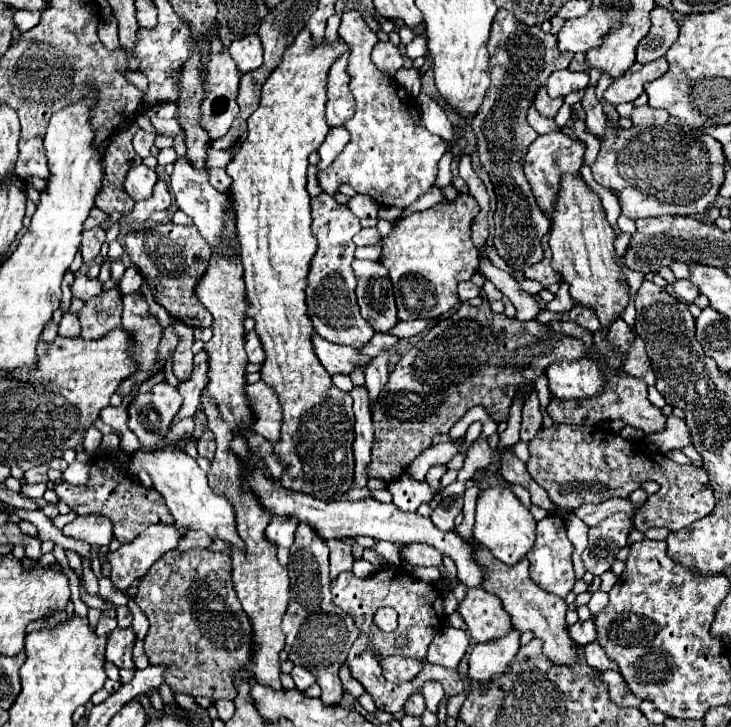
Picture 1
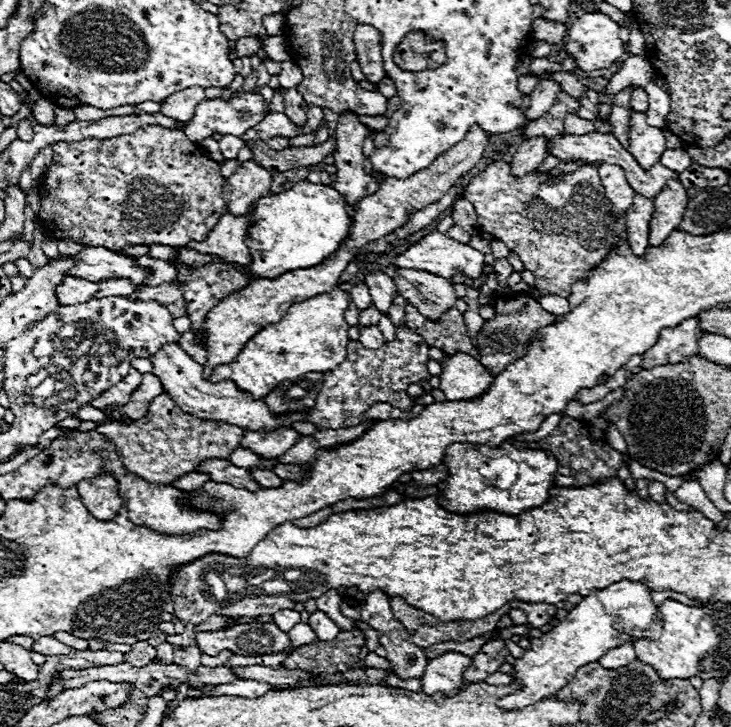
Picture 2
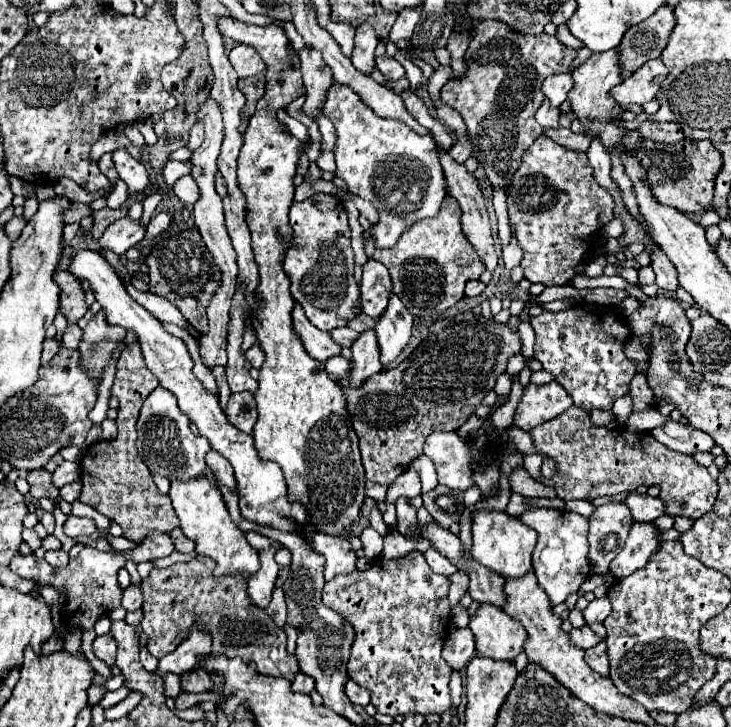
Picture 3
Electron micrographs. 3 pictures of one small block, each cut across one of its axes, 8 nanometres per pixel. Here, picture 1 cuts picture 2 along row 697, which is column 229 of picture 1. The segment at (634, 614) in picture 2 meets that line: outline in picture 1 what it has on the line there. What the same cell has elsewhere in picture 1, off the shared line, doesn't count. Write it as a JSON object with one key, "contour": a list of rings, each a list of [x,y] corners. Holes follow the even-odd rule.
{"contour":[[[162,448],[160,452],[142,452],[138,450],[132,456],[132,466],[138,466],[146,470],[154,482],[154,490],[158,490],[164,500],[168,510],[172,512],[176,520],[176,528],[184,530],[202,530],[214,540],[224,540],[226,548],[244,548],[244,542],[240,540],[236,532],[236,522],[234,522],[234,510],[228,504],[226,498],[216,496],[212,488],[208,486],[206,472],[200,470],[198,462],[190,458],[188,454],[174,450],[174,448]]]}

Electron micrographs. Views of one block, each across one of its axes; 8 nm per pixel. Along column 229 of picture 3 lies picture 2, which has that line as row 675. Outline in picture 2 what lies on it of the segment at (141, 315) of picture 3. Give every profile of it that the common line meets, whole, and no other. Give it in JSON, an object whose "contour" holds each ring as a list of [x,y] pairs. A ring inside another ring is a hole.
{"contour":[[[444,652],[442,656],[432,658],[426,664],[424,678],[420,678],[424,694],[434,694],[434,692],[446,692],[452,694],[456,692],[464,682],[462,682],[462,672],[470,664],[470,656],[464,656],[460,652]]]}

